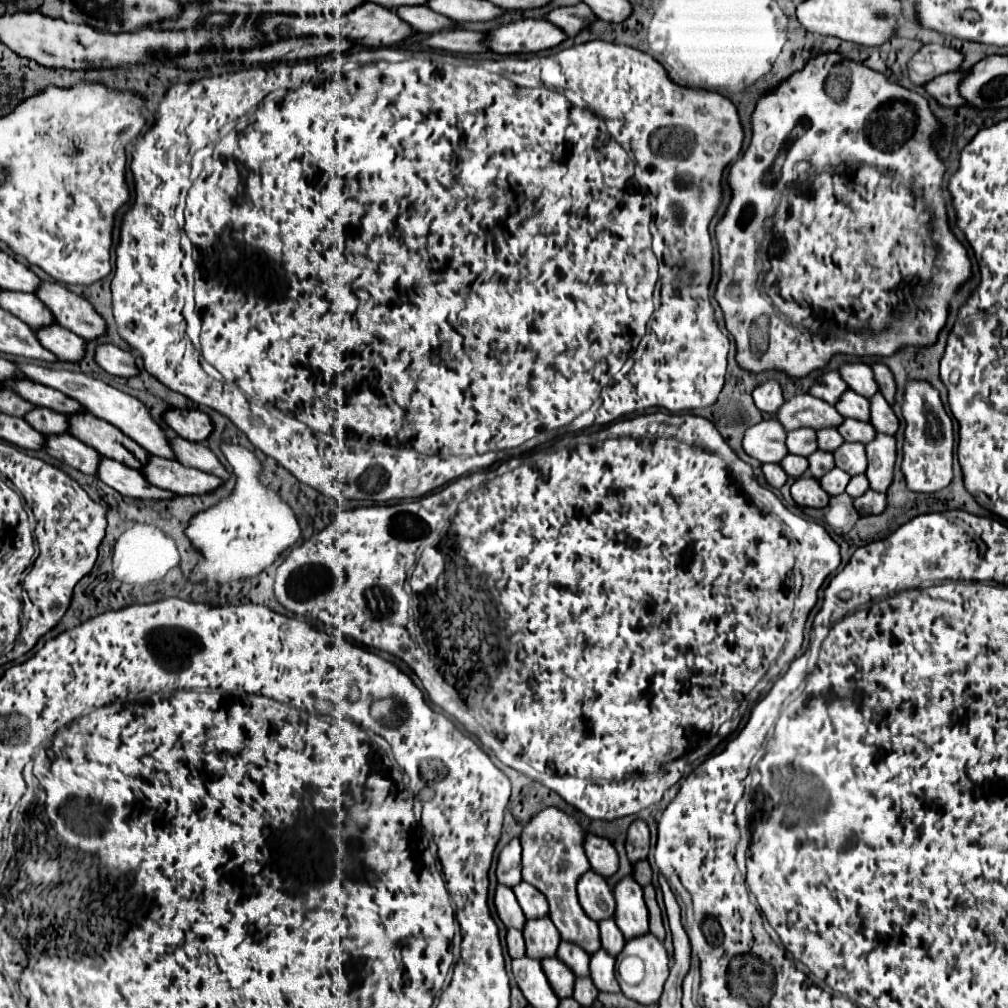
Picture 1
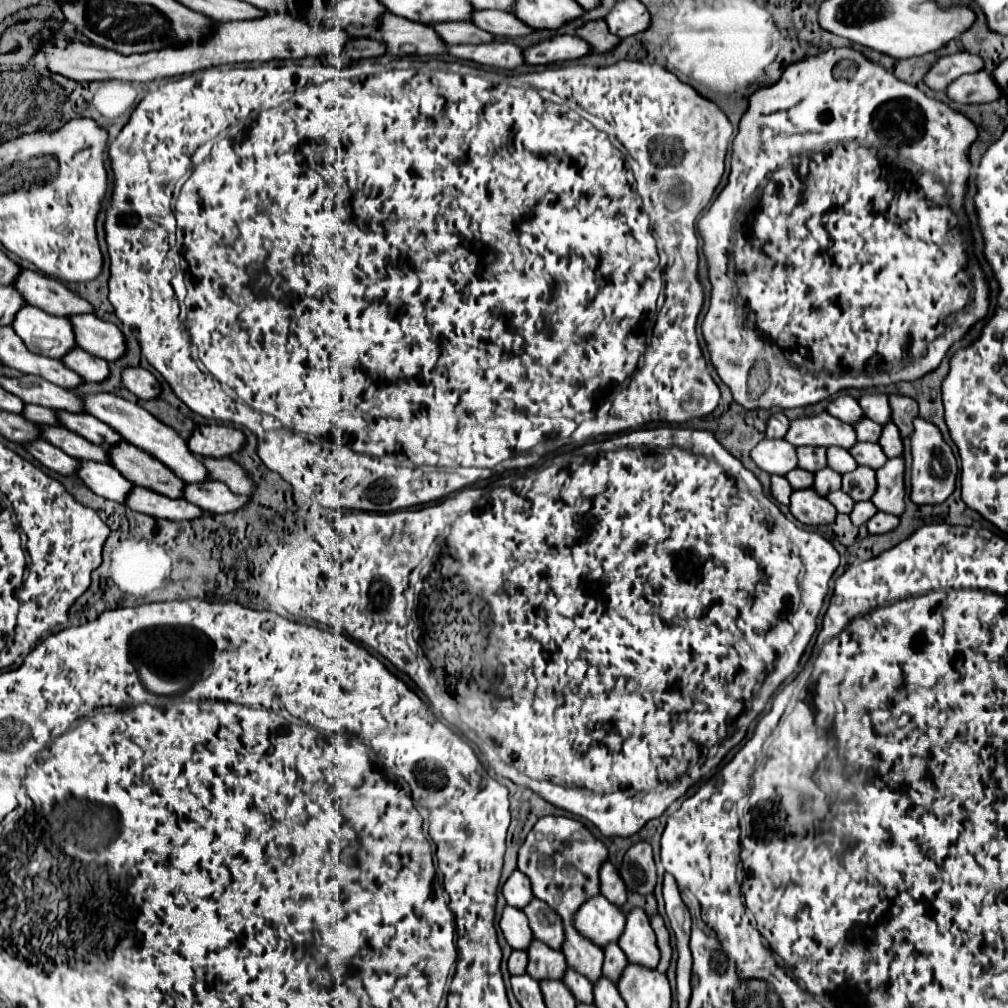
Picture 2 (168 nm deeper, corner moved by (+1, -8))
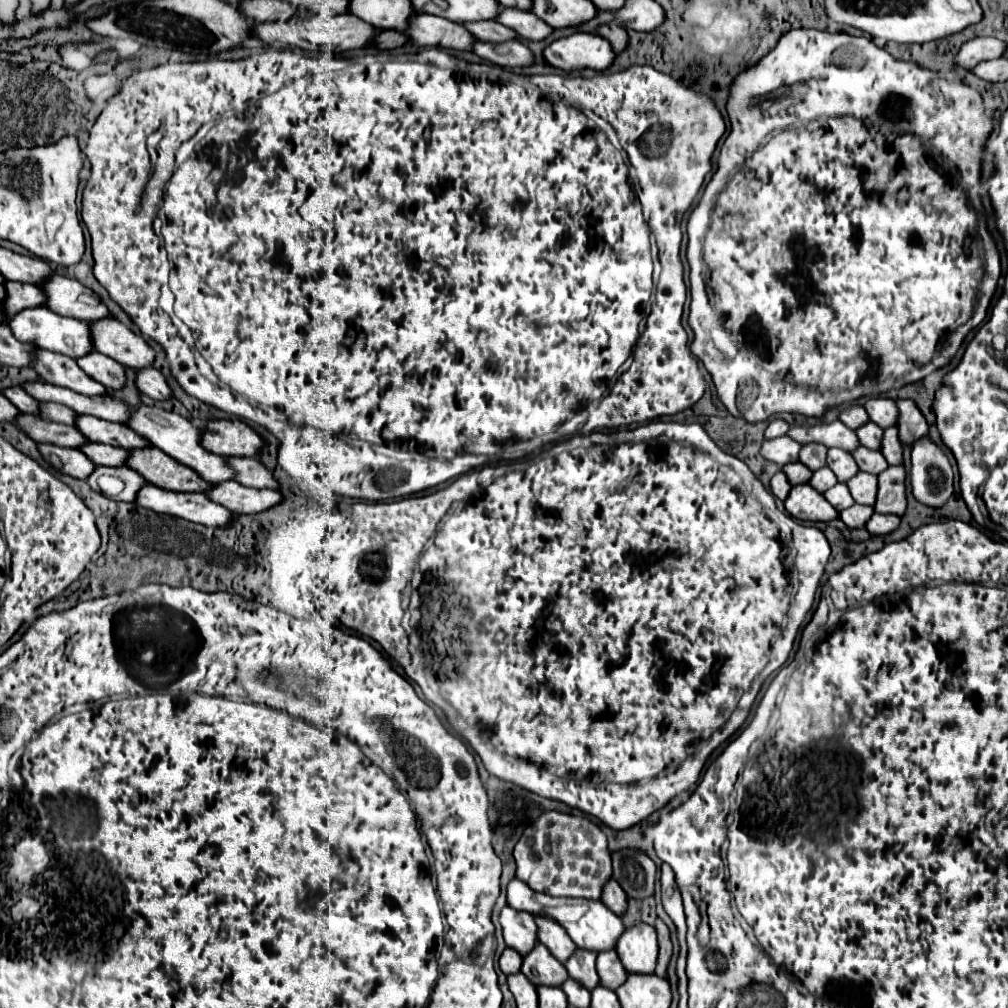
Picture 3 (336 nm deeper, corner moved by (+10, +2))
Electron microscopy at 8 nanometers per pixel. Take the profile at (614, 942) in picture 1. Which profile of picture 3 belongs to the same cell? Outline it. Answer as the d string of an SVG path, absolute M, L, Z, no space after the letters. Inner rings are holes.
M608 949L608 951L600 951L598 953L598 959L596 959L596 969L598 969L598 975L600 975L600 983L608 989L616 989L618 985L624 983L626 979L626 969L622 967L618 955L614 949Z

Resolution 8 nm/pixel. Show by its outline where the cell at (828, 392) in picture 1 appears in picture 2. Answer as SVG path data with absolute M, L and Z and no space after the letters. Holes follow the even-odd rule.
M849 395L837 397L835 401L831 401L829 407L827 407L827 411L829 411L833 417L837 417L837 419L841 419L843 423L849 423L849 425L855 425L857 421L861 421L861 419L865 417L865 413L863 413L863 409L859 407L859 403L857 403L853 397L849 397Z

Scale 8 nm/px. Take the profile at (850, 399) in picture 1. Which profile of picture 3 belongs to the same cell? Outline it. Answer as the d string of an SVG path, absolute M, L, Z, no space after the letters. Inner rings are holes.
M872 421L864 423L860 429L856 429L856 435L858 435L858 439L860 439L860 443L862 443L864 447L870 447L870 449L880 449L882 429L880 429L876 423L872 423Z

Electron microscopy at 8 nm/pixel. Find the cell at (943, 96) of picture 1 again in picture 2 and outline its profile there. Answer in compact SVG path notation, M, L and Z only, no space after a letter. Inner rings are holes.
M987 71L961 75L947 87L947 93L957 103L989 103L1001 97L1001 89Z

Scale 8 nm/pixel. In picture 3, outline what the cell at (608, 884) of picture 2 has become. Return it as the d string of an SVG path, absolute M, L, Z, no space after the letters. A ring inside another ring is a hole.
M608 879L602 891L602 901L612 909L616 915L622 915L626 911L626 893L620 889L620 885L614 879Z

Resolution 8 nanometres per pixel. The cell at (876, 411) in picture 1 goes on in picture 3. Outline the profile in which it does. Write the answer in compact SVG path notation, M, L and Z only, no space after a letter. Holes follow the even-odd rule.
M892 425L888 429L884 429L884 435L882 435L882 447L880 447L882 455L886 457L886 461L890 465L898 465L902 463L902 443L898 439L898 429Z

